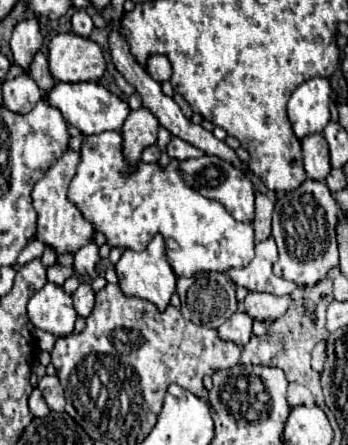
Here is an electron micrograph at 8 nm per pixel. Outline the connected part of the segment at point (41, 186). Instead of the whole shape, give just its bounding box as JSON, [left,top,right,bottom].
[32,149,94,255]

